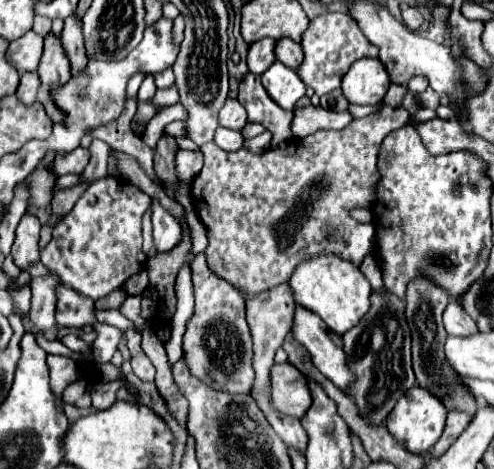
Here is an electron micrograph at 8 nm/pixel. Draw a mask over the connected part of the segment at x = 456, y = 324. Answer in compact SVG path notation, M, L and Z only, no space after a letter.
M448 303L446 311L444 311L444 327L446 327L448 335L456 335L456 337L476 335L476 331L478 331L476 323L458 303Z

